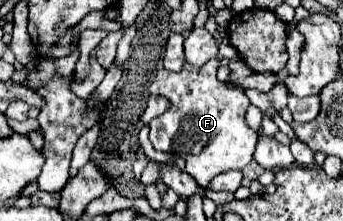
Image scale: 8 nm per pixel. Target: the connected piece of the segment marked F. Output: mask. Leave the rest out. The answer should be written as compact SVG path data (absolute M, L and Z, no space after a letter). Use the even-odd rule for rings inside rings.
M212 58L204 66L184 64L180 72L160 70L150 84L152 96L162 96L170 102L168 112L154 118L150 126L150 142L156 150L182 156L188 174L200 188L208 188L210 180L228 170L242 170L254 154L258 134L244 122L250 100L244 92L224 86L216 78L218 60Z

